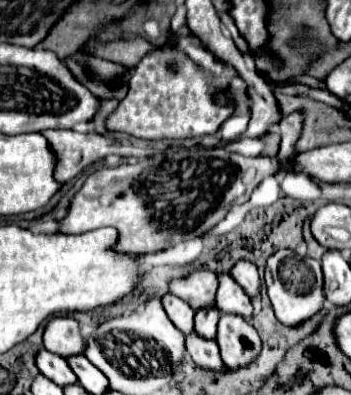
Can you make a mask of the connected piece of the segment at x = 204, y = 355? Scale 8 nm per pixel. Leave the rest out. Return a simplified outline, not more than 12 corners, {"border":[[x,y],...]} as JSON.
{"border":[[185,335],[185,349],[197,365],[225,369],[215,339]]}

